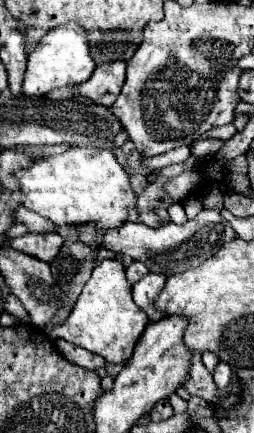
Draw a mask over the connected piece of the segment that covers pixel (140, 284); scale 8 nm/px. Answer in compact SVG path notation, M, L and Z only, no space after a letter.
M146 274L142 280L138 280L132 286L132 298L138 304L138 308L142 308L148 314L150 322L158 322L158 320L164 318L164 314L158 312L152 306L154 298L162 292L164 284L166 284L166 276L162 276L162 274Z

